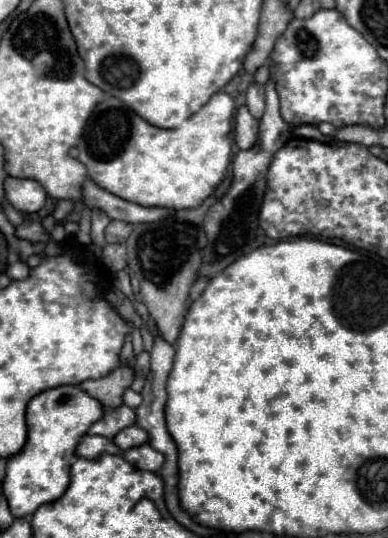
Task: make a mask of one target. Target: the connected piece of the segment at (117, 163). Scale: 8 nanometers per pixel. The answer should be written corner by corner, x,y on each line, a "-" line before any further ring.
217,92
217,94
213,94
211,96
211,100
197,112
197,114
193,114
191,118
187,118
179,128
173,128
173,130
163,130
163,128
157,128
157,126
151,126
149,122
145,122
143,118
139,118
133,110
129,110
121,100
117,100
117,98
107,98
107,100
103,100
95,110
93,110
93,114
91,114
91,118
89,118
89,122
87,122
87,126
85,126
85,132
83,132
83,136
81,136
81,142
79,142
79,146
77,146
77,150
79,150
79,160
87,166
87,170
89,170
89,166
91,166
91,180
95,182
95,184
99,184
101,188
105,188
107,192
111,192
111,194
115,194
115,196
119,196
119,198
123,198
123,200
129,200
129,202
135,202
135,204
141,204
141,206
157,206
157,208
175,208
175,210
183,210
183,208
197,208
205,198
209,198
213,192
215,192
215,188
221,184
221,180
223,180
223,176
225,176
225,170
227,170
227,166
229,166
229,160
231,160
231,128
233,128
233,112
235,112
235,102
233,102
233,98
227,94
227,92

